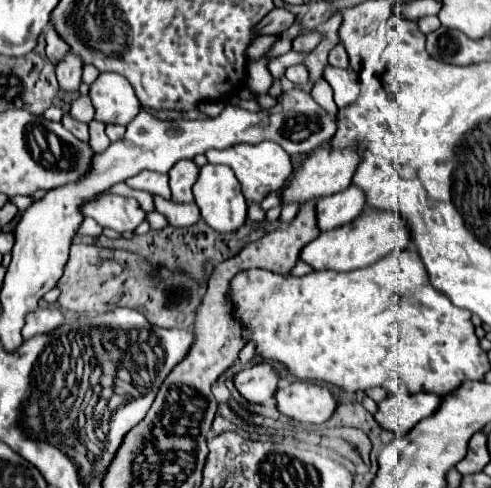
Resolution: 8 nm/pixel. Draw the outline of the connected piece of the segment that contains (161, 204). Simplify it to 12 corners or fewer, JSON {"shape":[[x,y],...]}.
{"shape":[[154,196],[154,206],[170,226],[190,226],[200,220],[196,204],[174,204]]}

